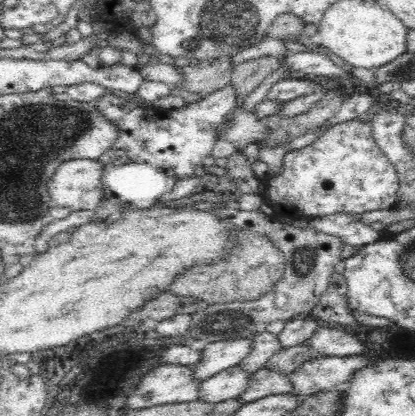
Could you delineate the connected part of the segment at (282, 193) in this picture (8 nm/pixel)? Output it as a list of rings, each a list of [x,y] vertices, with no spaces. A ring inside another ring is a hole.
[[[372,120],[341,121],[328,128],[318,139],[302,149],[294,149],[284,155],[282,167],[277,175],[265,177],[263,201],[273,208],[275,216],[290,219],[307,219],[351,213],[357,215],[367,211],[390,209],[395,205],[399,187],[398,172],[394,164],[379,149],[373,136]]]

